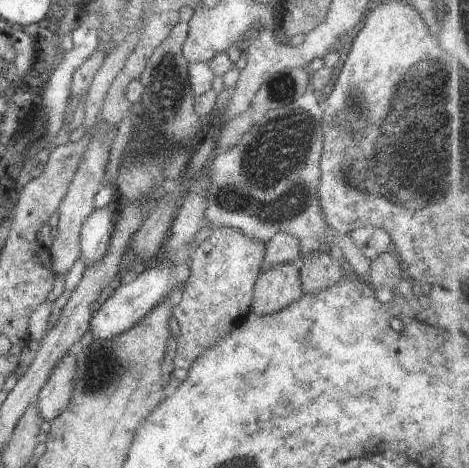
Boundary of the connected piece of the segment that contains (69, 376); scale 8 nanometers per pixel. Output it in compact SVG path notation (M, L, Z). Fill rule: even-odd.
M68 351L48 377L46 385L40 389L36 401L42 421L52 421L71 404L76 377L76 359L74 352Z

